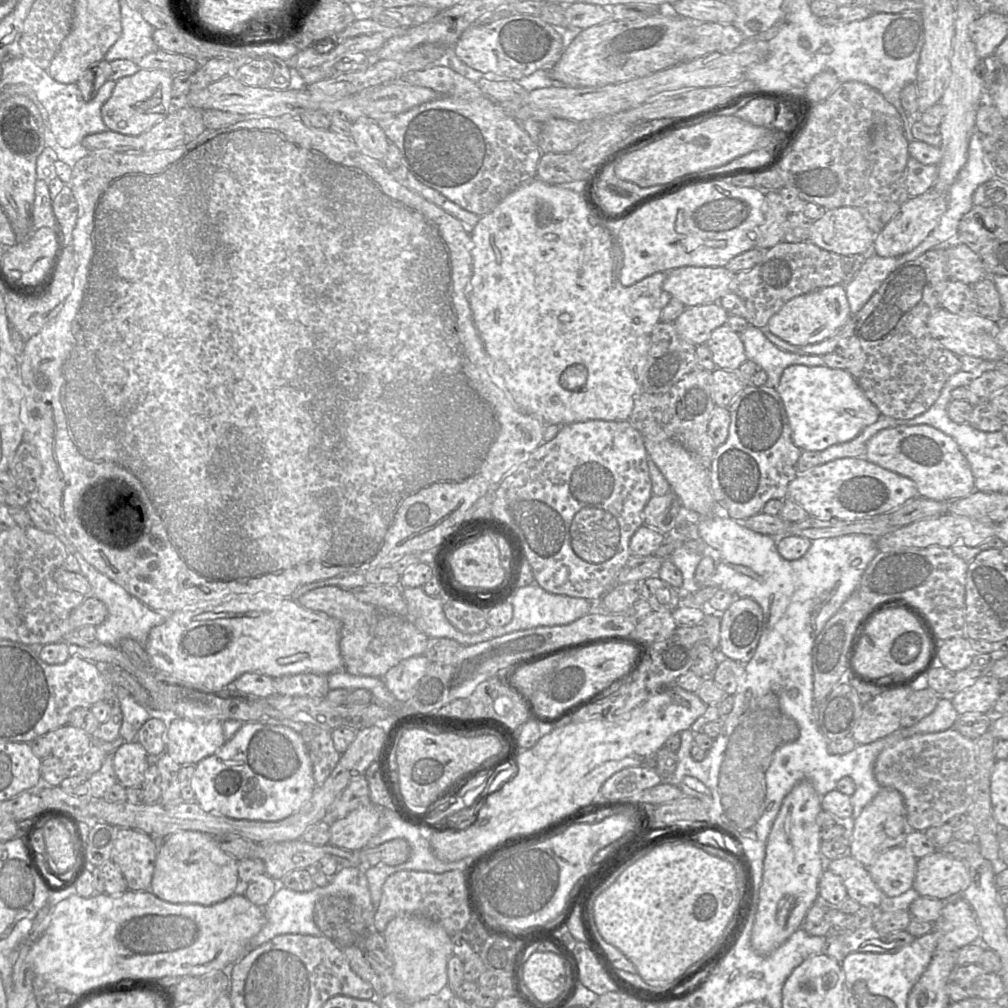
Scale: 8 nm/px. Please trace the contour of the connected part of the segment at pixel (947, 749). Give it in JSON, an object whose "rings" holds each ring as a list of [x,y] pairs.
{"rings":[[[953,728],[916,734],[883,749],[875,761],[874,775],[881,787],[893,788],[902,795],[908,823],[913,830],[924,832],[932,826],[947,823],[956,815],[967,813],[977,791],[977,746],[974,740]]]}

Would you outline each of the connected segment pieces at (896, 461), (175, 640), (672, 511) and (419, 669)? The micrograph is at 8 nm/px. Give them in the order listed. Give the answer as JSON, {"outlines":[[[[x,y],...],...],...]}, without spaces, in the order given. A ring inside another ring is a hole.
{"outlines":[[[[901,425],[877,432],[866,442],[866,460],[915,482],[920,496],[954,501],[975,491],[968,461],[953,438],[930,425]]],[[[241,595],[221,603],[187,608],[153,627],[143,644],[153,668],[183,681],[218,691],[247,672],[272,678],[300,673],[329,675],[343,669],[341,623],[303,607],[295,598]]],[[[673,491],[662,496],[652,494],[642,511],[643,524],[662,534],[668,533],[676,525],[680,506],[681,503]]],[[[425,655],[413,656],[402,660],[381,678],[398,701],[406,702],[413,695],[416,684],[430,664]]]]}

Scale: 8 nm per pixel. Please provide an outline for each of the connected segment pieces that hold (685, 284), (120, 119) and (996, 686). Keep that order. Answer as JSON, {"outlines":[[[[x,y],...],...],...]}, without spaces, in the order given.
{"outlines":[[[[683,266],[667,273],[663,288],[686,307],[718,303],[736,273],[726,267]]],[[[140,69],[131,76],[121,78],[110,98],[102,106],[101,114],[109,130],[128,136],[138,137],[165,119],[172,111],[172,84],[174,75],[161,69]]],[[[992,675],[981,676],[951,697],[956,712],[991,713],[1001,695],[1002,682]]]]}

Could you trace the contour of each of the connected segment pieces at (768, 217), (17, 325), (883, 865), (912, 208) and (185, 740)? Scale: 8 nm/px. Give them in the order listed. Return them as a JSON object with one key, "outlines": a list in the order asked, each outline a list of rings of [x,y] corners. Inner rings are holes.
{"outlines":[[[[779,192],[766,193],[763,204],[764,222],[759,228],[759,236],[754,248],[767,250],[783,241],[784,223],[789,214]]],[[[66,245],[54,282],[47,294],[38,299],[24,299],[15,294],[6,292],[4,295],[6,315],[11,328],[17,330],[25,342],[38,334],[47,323],[58,315],[65,300],[73,290],[75,273],[76,261],[73,247],[72,245]]],[[[895,846],[882,852],[867,870],[878,888],[891,898],[913,888],[916,868],[917,858],[903,846]]],[[[933,188],[921,195],[909,197],[899,212],[879,233],[876,233],[873,243],[874,253],[881,257],[896,257],[910,252],[934,230],[947,207],[947,195]]],[[[169,717],[166,730],[166,752],[179,765],[196,765],[213,755],[225,743],[223,721],[195,721]]]]}

